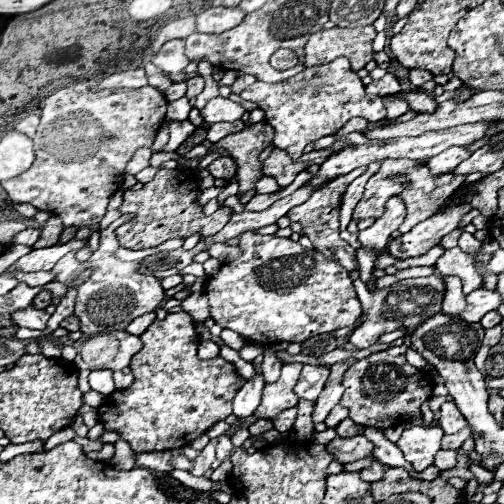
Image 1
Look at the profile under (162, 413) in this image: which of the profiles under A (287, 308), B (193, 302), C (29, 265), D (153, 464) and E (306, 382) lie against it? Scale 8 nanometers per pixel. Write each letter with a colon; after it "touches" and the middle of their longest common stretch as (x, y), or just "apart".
A: apart
B: touches (189, 314)
C: apart
D: touches (153, 451)
E: apart

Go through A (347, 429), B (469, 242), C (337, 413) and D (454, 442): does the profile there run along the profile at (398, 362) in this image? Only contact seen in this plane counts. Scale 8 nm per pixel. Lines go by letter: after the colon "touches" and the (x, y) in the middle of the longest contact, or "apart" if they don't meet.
A: touches (355, 423)
B: apart
C: touches (346, 407)
D: apart

